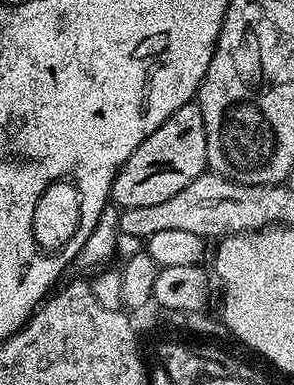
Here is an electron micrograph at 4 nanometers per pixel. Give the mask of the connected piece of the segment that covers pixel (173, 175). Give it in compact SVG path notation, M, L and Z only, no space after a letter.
M194 101L175 109L175 113L171 113L171 117L167 117L167 121L163 121L163 125L159 125L159 129L151 133L151 137L144 139L139 149L131 153L131 157L127 157L125 164L117 170L111 199L114 204L117 202L118 208L121 209L139 205L159 205L159 201L167 201L170 197L175 197L179 189L187 189L187 185L191 185L195 177L206 174L206 171L207 129L203 125L201 107Z

